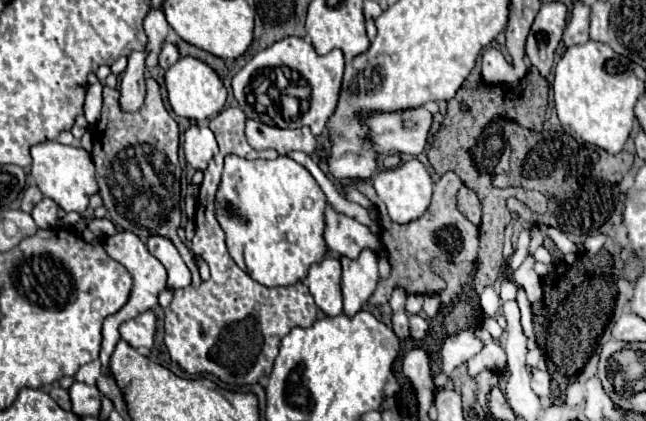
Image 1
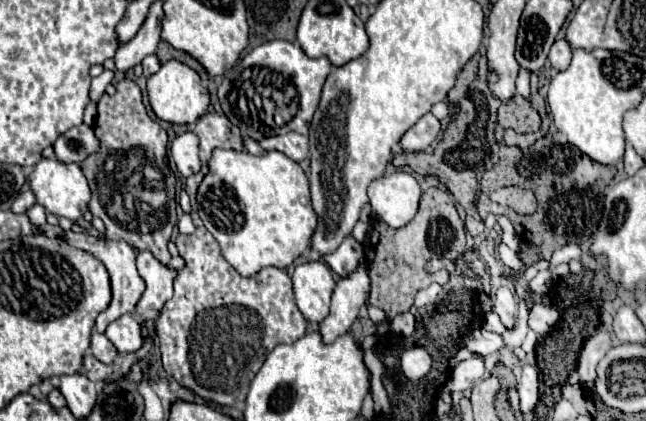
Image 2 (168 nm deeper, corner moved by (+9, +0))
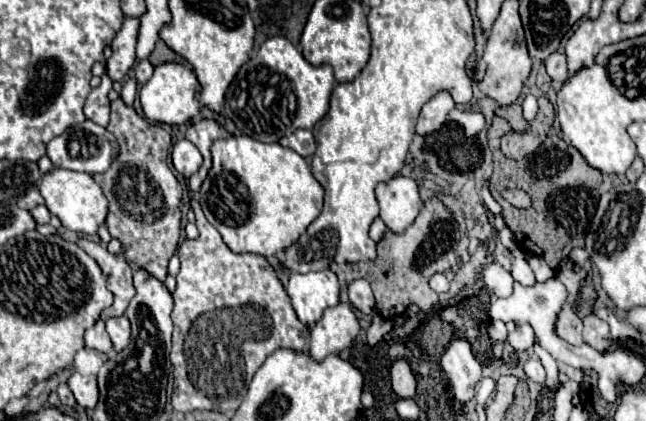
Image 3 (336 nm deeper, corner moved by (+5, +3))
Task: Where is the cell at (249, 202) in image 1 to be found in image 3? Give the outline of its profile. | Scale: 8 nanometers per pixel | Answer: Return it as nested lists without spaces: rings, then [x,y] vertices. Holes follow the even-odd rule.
[[[229,135],[227,139],[217,139],[211,145],[213,167],[203,181],[201,209],[207,221],[223,235],[229,249],[235,253],[257,253],[263,257],[275,255],[297,241],[297,237],[317,219],[323,209],[323,189],[313,177],[307,161],[289,147],[279,143],[261,143],[247,135]]]

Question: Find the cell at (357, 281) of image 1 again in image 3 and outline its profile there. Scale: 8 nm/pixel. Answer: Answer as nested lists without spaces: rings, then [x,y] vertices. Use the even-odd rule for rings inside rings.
[[[335,305],[325,309],[323,317],[311,331],[309,339],[309,355],[313,361],[321,363],[327,355],[339,355],[347,349],[359,333],[359,321],[355,317],[353,307],[349,305]]]

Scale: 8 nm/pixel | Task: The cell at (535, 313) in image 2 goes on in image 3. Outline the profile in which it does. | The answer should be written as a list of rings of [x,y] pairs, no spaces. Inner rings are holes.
[[[565,305],[565,309],[561,311],[561,317],[557,319],[557,335],[571,345],[581,345],[583,343],[581,331],[583,331],[581,319],[575,315],[571,305]]]

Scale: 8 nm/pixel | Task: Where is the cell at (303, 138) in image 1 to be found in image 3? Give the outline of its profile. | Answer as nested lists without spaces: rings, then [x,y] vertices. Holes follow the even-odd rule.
[[[297,129],[295,133],[291,133],[287,137],[287,147],[291,147],[293,151],[297,151],[299,155],[303,157],[311,157],[315,153],[315,139],[313,139],[313,133],[309,129]]]

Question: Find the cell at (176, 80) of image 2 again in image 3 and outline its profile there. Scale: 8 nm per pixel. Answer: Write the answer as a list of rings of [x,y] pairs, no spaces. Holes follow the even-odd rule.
[[[163,63],[157,65],[153,71],[153,77],[141,87],[139,91],[139,99],[141,99],[141,109],[143,115],[149,121],[155,123],[167,123],[167,125],[179,125],[179,123],[187,123],[191,121],[199,109],[199,85],[197,85],[197,77],[195,73],[181,65],[181,63]]]

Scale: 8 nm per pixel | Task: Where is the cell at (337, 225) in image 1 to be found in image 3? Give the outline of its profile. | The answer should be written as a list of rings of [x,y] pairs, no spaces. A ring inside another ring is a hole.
[[[353,281],[349,285],[349,301],[351,305],[361,311],[363,315],[373,315],[373,291],[369,289],[369,283],[367,281]]]

